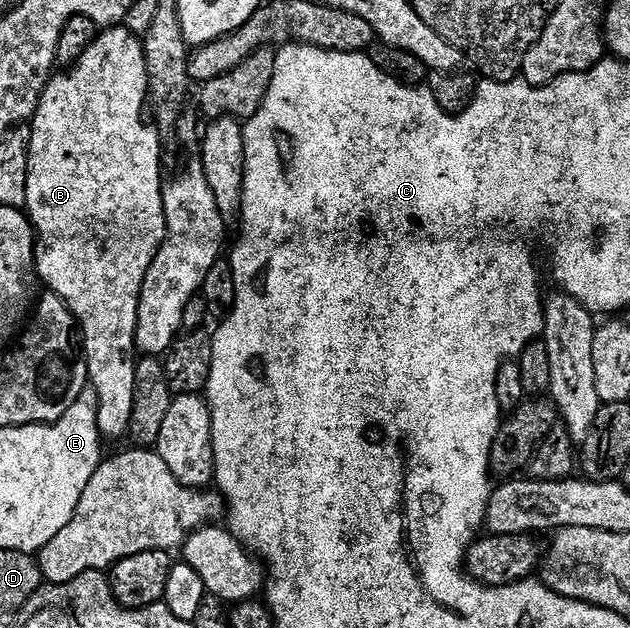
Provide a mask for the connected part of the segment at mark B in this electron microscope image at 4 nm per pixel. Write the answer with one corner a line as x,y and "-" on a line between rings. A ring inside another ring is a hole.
117,24
111,28
104,28
97,33
96,38
90,44
90,48
86,48
82,52
82,56
76,61
75,66
71,67
67,72
53,73
52,77
48,79
46,88
40,97
40,107
36,109
36,115
32,117
30,129
32,132
32,139
28,142
28,179
26,180
26,200
28,201
26,213
30,221
32,221
32,229
36,235
36,273
39,281
44,282
51,293
59,296
72,310
73,316
76,318
77,327
82,331
82,341
84,344
84,356
88,360
88,381
90,389
98,396
98,428
101,435
105,439
108,438
124,438
128,432
128,425
130,424
130,412
134,408
134,388
136,387
136,363
138,361
137,351
134,349
136,344
136,325
138,324
138,300
142,292
142,284
146,280
146,272
150,268
150,264
154,260
154,256
158,256
158,248
162,248
164,237
168,234
168,217
164,214
164,187
166,185
165,179
160,179
160,137
161,131
155,125
144,123
144,114
146,118
146,107
148,106
148,73
146,72
146,56
144,55
143,41
137,35
130,33
123,24

